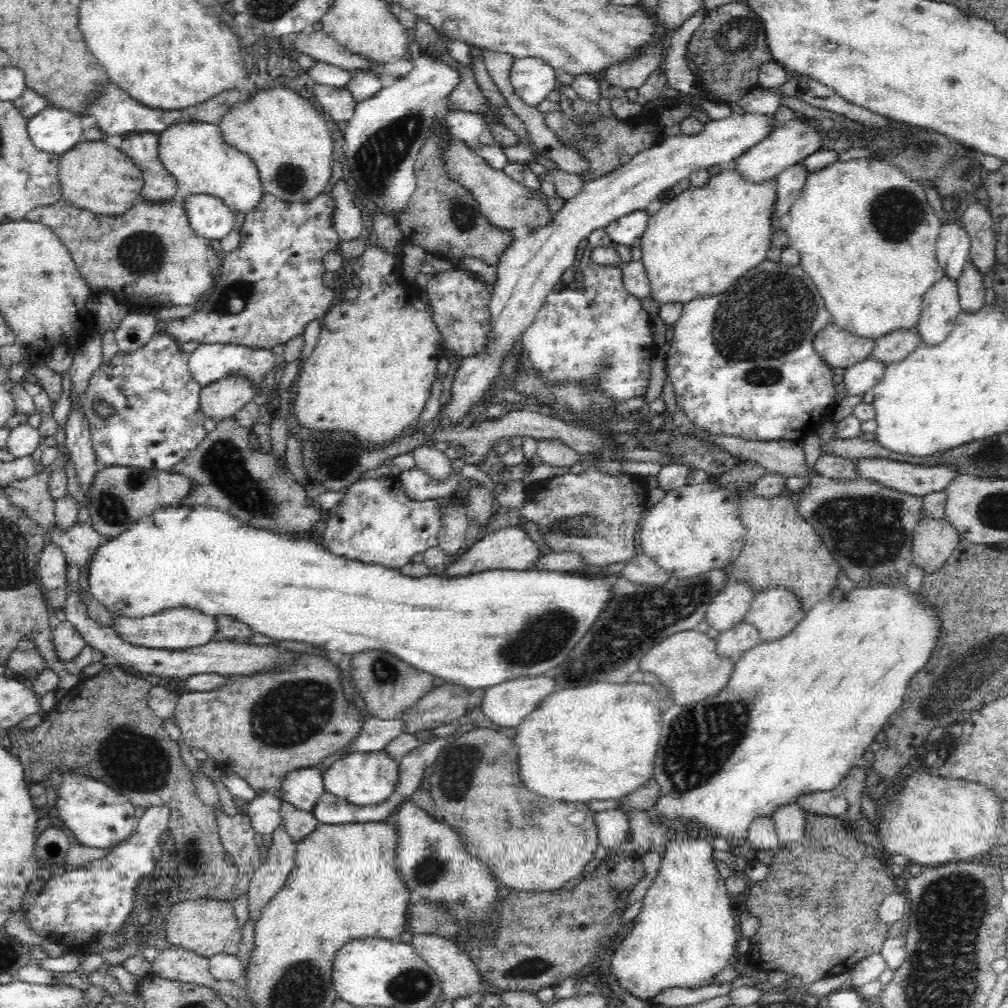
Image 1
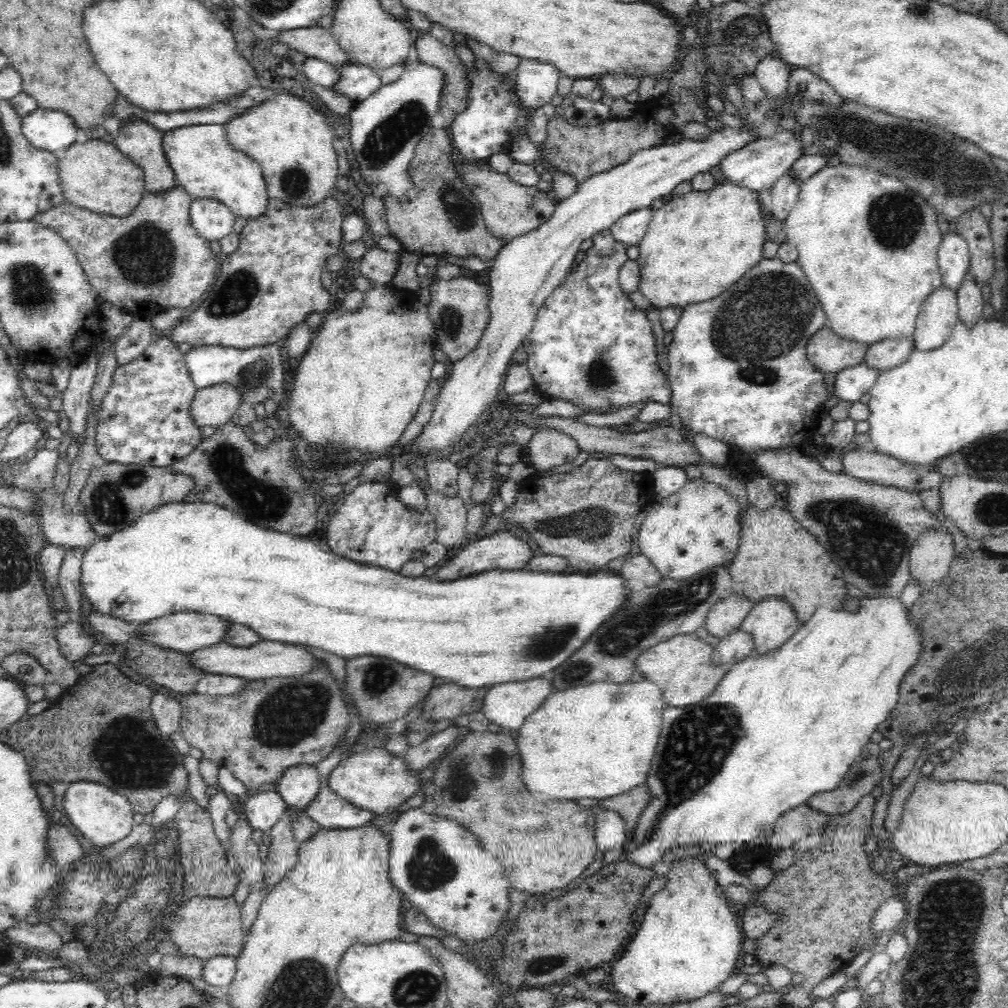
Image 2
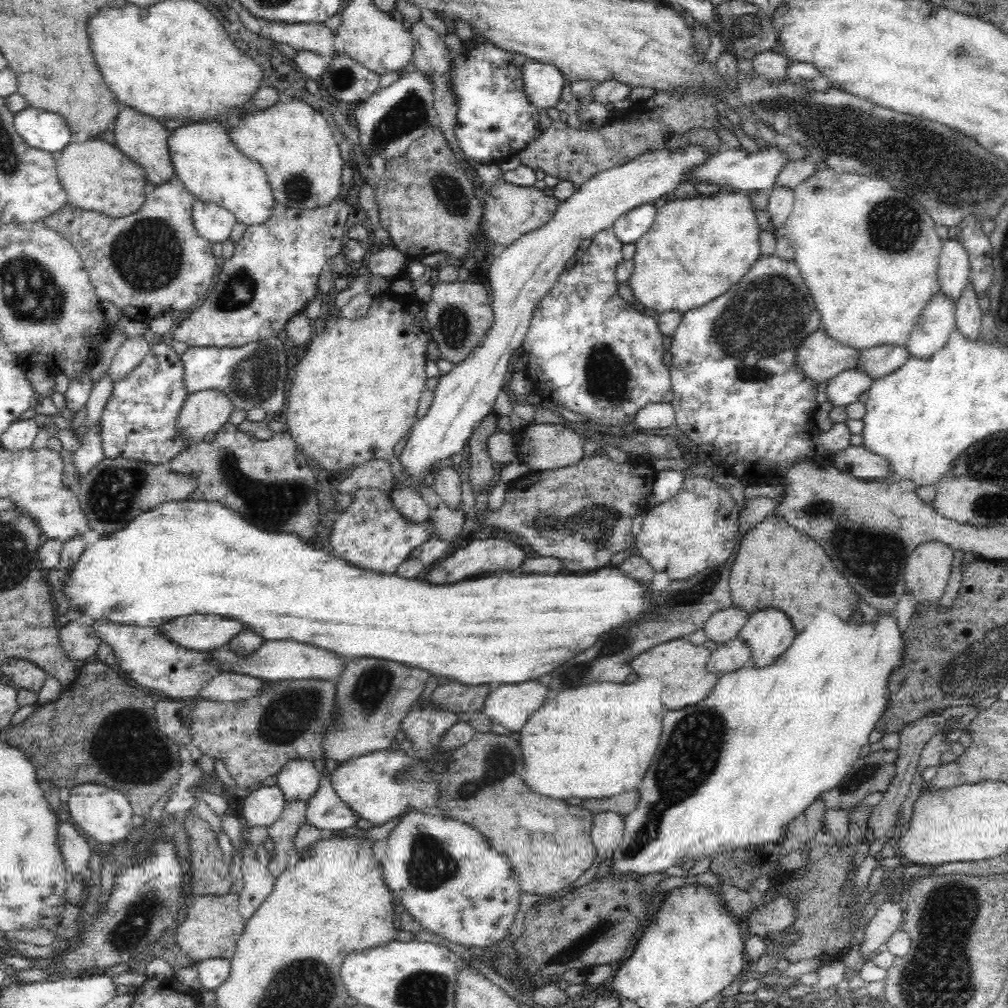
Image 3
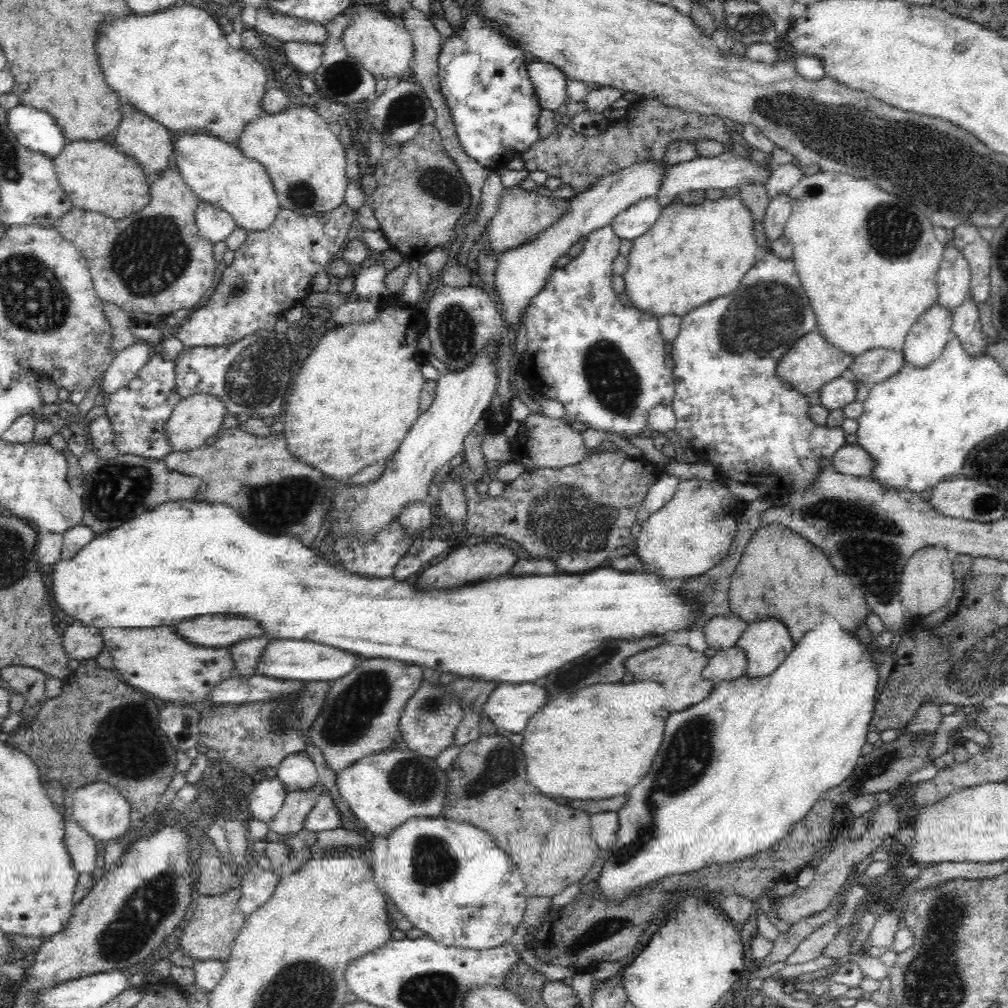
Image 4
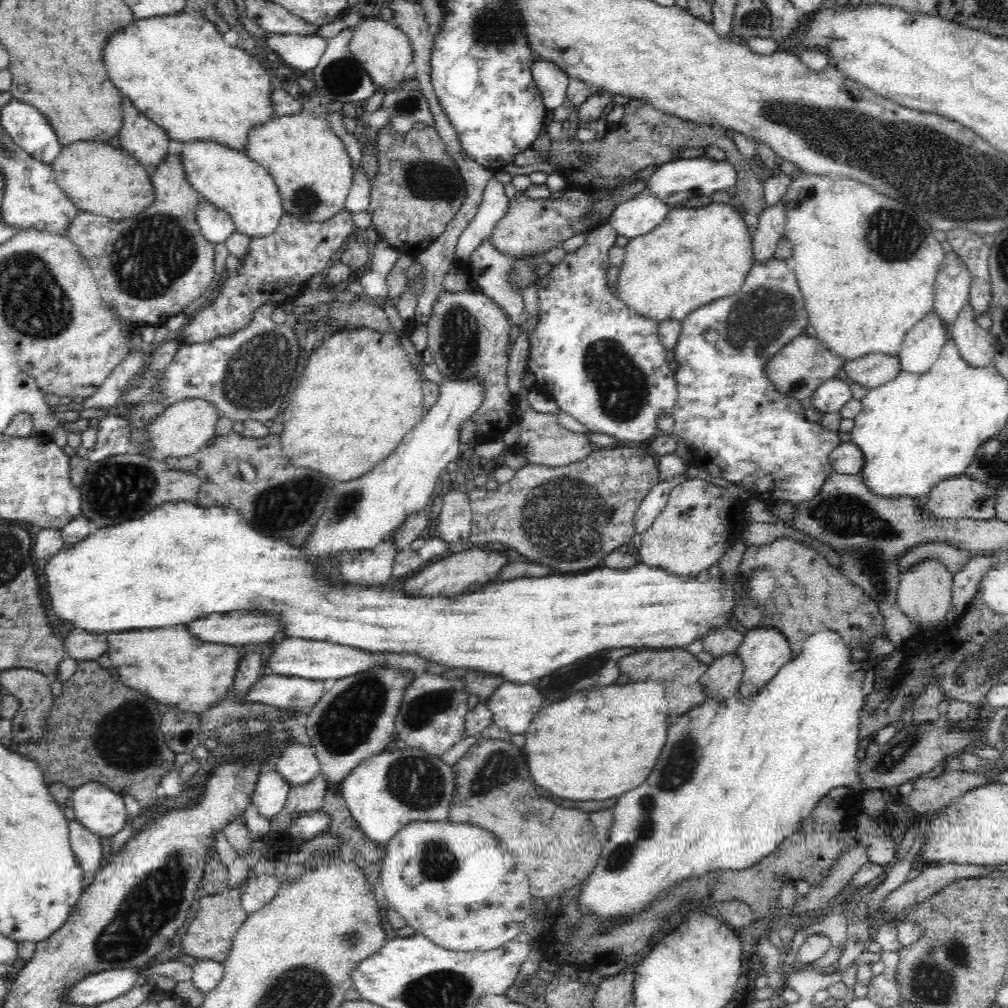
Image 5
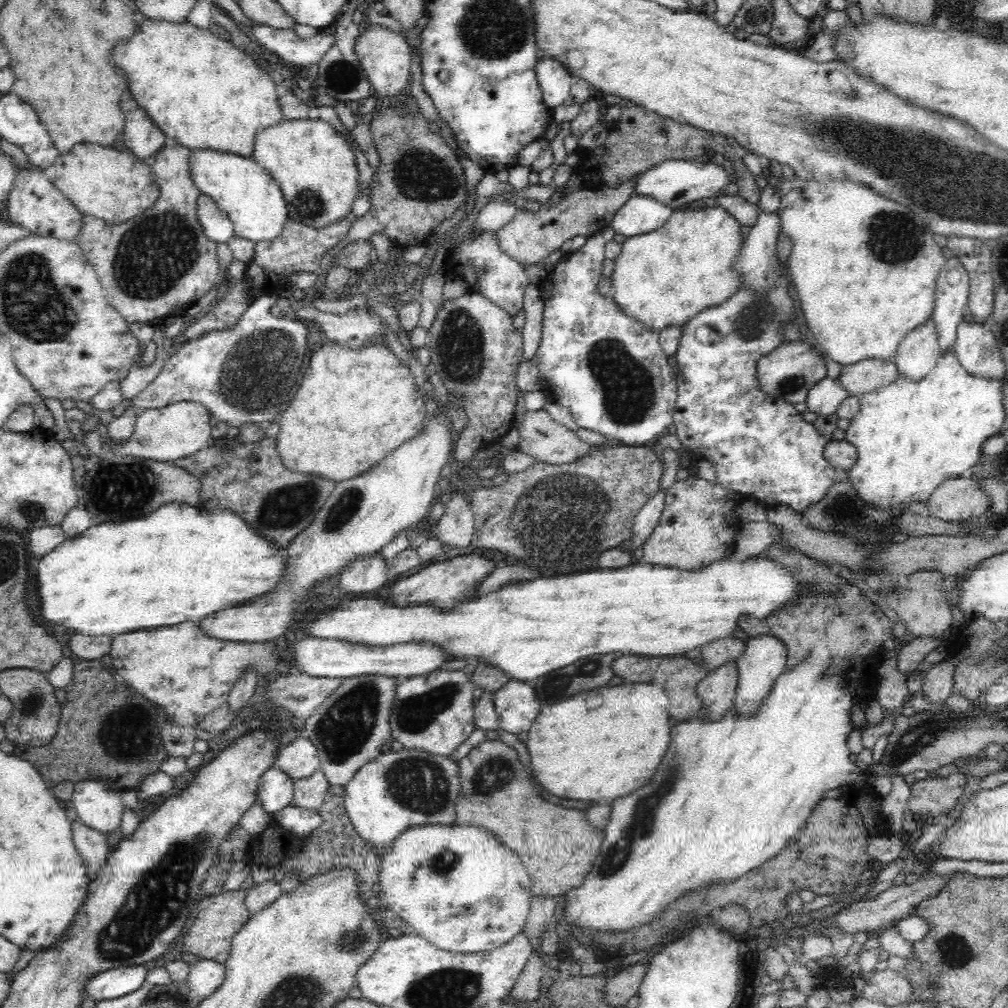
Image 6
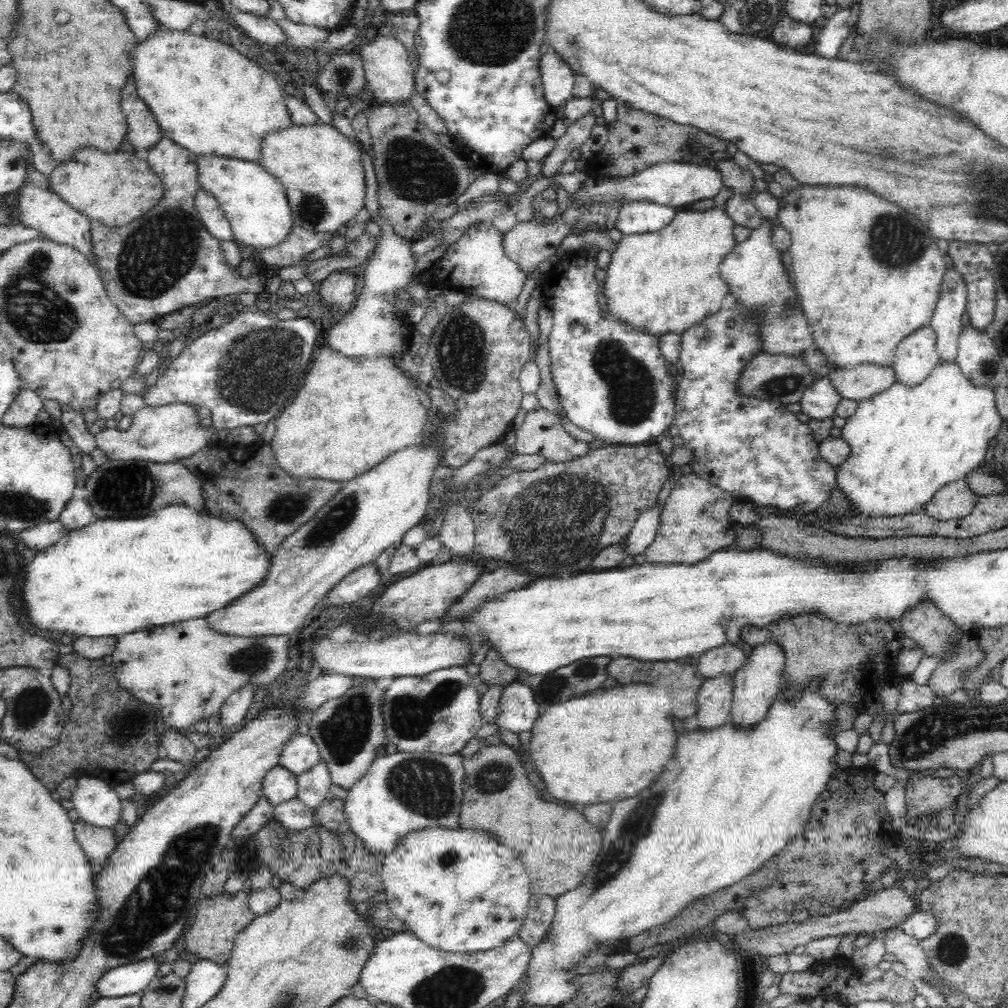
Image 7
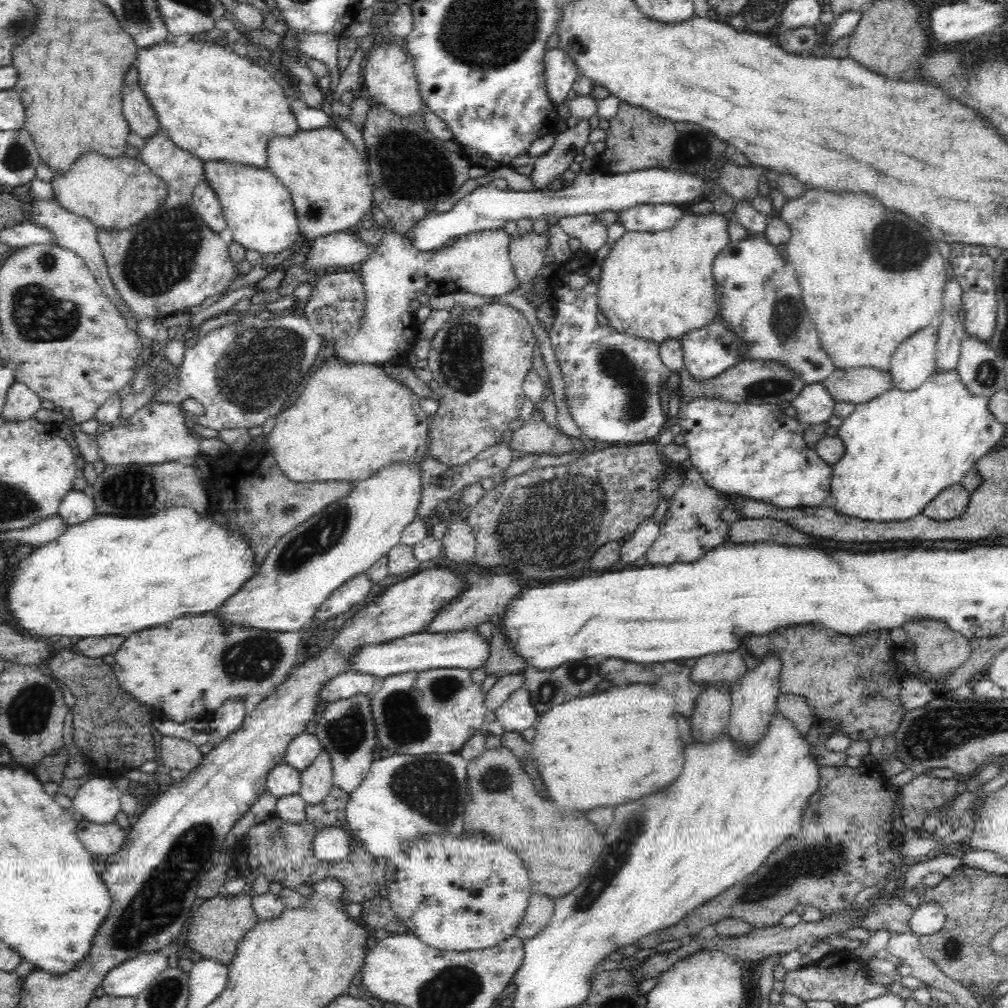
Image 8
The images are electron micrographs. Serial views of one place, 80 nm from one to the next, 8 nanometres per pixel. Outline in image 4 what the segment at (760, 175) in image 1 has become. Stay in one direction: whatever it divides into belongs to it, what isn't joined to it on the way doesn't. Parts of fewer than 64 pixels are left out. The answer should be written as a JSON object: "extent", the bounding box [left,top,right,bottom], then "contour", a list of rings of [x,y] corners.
{"extent":[656,152,770,207],"contour":[[[730,152],[726,154],[718,155],[714,158],[696,157],[686,162],[678,162],[678,164],[672,164],[665,174],[662,174],[662,181],[658,186],[658,192],[656,192],[657,201],[664,207],[672,204],[674,200],[677,200],[677,196],[681,192],[688,192],[691,190],[708,190],[708,189],[720,189],[740,187],[744,184],[750,184],[750,182],[760,182],[764,184],[766,178],[770,176],[770,170],[764,170],[762,166],[756,166],[756,162],[748,162],[744,158],[738,158]]]}

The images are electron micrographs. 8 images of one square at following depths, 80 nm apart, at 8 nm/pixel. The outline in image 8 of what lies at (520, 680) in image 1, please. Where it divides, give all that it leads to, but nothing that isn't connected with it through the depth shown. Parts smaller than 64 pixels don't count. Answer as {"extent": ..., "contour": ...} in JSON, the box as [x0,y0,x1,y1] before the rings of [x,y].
{"extent":[495,687,538,732],"contour":[[[525,687],[515,690],[495,710],[495,714],[505,731],[524,732],[538,720],[538,714],[530,700],[530,693]]]}

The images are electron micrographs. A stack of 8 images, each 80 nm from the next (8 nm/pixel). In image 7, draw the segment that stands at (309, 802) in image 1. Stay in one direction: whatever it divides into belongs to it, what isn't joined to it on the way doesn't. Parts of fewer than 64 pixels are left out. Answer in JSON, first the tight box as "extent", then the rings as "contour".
{"extent":[280,733,320,776],"contour":[[[296,733],[280,755],[280,765],[296,776],[310,771],[320,760],[318,745],[309,734]]]}

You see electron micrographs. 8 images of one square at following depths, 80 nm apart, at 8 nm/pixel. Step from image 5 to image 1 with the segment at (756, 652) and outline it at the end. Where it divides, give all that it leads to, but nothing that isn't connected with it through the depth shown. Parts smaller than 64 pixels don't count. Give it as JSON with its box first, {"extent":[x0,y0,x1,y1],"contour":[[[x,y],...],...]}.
{"extent":[743,584,805,642],"contour":[[[774,584],[754,595],[743,621],[757,627],[760,642],[772,642],[790,634],[805,617],[801,601],[788,587]]]}

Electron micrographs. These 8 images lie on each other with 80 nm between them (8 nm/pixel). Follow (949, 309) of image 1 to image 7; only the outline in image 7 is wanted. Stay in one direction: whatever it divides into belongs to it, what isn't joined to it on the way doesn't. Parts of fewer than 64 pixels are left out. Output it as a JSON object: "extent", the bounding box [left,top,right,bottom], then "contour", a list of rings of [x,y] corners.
{"extent":[893,325,938,386],"contour":[[[931,325],[907,335],[895,349],[893,364],[896,383],[918,386],[938,366],[937,335]]]}

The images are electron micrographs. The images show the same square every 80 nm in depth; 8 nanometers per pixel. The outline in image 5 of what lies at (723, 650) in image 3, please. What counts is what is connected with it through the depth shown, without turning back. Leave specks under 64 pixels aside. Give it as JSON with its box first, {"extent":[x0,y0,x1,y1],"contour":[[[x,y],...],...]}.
{"extent":[701,655,744,699],"contour":[[[723,655],[714,659],[701,676],[706,697],[729,699],[737,695],[744,665],[738,655]]]}

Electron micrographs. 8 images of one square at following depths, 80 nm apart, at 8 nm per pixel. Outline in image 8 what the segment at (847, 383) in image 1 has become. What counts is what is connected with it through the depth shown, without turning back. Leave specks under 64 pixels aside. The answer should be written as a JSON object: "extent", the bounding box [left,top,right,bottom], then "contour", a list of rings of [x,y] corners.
{"extent":[792,383,835,426],"contour":[[[822,383],[806,385],[792,400],[796,420],[802,426],[824,424],[833,416],[835,401]]]}

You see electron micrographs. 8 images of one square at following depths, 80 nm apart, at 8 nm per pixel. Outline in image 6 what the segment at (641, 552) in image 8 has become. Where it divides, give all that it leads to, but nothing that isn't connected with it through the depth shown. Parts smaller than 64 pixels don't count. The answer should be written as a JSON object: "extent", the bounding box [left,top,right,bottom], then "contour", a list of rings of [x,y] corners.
{"extent":[632,489,665,550],"contour":[[[660,489],[652,498],[642,506],[636,515],[632,528],[633,550],[640,549],[652,534],[664,508],[665,494]]]}

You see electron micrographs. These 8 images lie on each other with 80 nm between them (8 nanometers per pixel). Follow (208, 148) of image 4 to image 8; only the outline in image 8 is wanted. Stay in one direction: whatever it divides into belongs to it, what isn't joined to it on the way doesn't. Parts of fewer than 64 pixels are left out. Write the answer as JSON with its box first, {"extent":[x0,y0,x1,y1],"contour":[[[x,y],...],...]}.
{"extent":[203,161,301,256],"contour":[[[206,161],[203,178],[214,189],[221,202],[225,227],[232,230],[233,242],[262,256],[286,250],[301,233],[290,191],[270,169],[256,169],[242,163]]]}

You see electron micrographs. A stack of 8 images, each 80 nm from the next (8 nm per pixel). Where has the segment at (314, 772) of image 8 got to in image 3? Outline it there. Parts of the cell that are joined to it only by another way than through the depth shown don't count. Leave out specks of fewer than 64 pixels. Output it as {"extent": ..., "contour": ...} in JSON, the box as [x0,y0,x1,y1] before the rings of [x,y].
{"extent":[269,800,308,876],"contour":[[[286,800],[281,816],[269,827],[269,838],[275,844],[275,851],[269,863],[272,876],[292,868],[298,859],[294,837],[299,828],[307,823],[308,801]]]}

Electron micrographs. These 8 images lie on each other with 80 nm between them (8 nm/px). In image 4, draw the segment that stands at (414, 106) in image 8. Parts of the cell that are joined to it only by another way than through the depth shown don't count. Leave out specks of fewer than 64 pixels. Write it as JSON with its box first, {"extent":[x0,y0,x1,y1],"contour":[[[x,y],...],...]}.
{"extent":[341,4,413,82],"contour":[[[360,4],[360,8],[354,12],[352,24],[345,28],[341,36],[345,49],[370,72],[376,81],[387,80],[396,82],[406,78],[408,64],[413,59],[413,40],[410,33],[404,29],[404,25],[396,26],[392,20],[388,20],[384,13],[372,12],[368,6]]]}

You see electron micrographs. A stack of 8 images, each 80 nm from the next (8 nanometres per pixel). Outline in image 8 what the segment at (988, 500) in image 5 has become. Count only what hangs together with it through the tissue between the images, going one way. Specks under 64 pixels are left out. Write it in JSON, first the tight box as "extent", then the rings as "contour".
{"extent":[923,484,970,521],"contour":[[[959,484],[946,487],[936,498],[933,498],[923,513],[935,521],[947,521],[964,513],[968,506],[970,492]]]}

